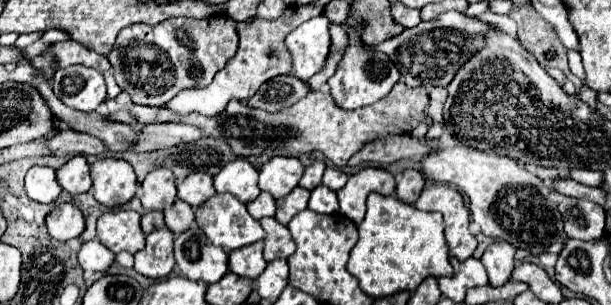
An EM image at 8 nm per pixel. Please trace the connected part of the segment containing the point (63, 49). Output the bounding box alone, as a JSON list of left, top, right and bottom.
[47,42,111,72]

